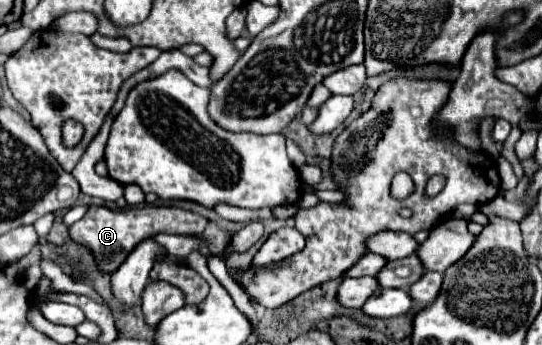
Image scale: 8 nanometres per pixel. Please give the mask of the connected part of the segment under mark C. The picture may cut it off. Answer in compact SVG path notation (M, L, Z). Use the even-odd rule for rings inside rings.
M90 205L86 215L76 221L68 233L70 239L74 243L84 245L96 261L98 271L102 273L114 273L118 269L118 265L122 265L122 261L126 261L126 257L130 255L130 251L142 243L148 237L154 237L158 233L168 233L168 235L194 235L200 237L204 227L206 227L206 219L198 213L192 211L184 211L180 207L144 207L144 209L108 209L102 205Z

